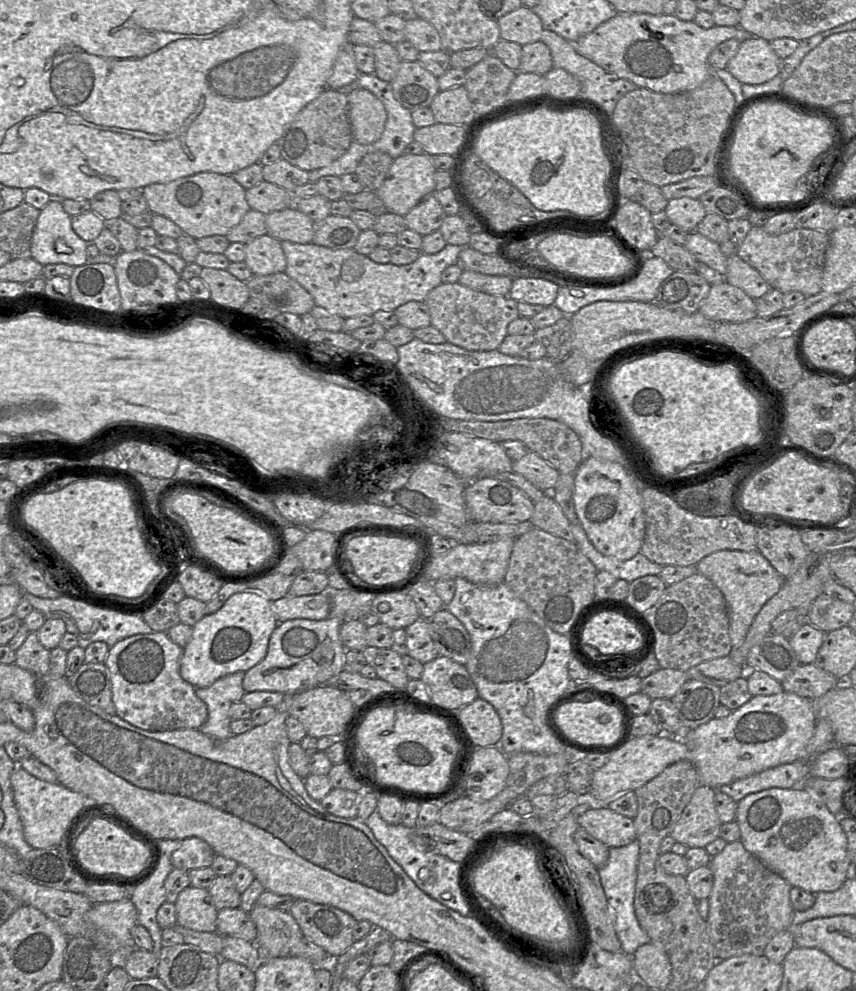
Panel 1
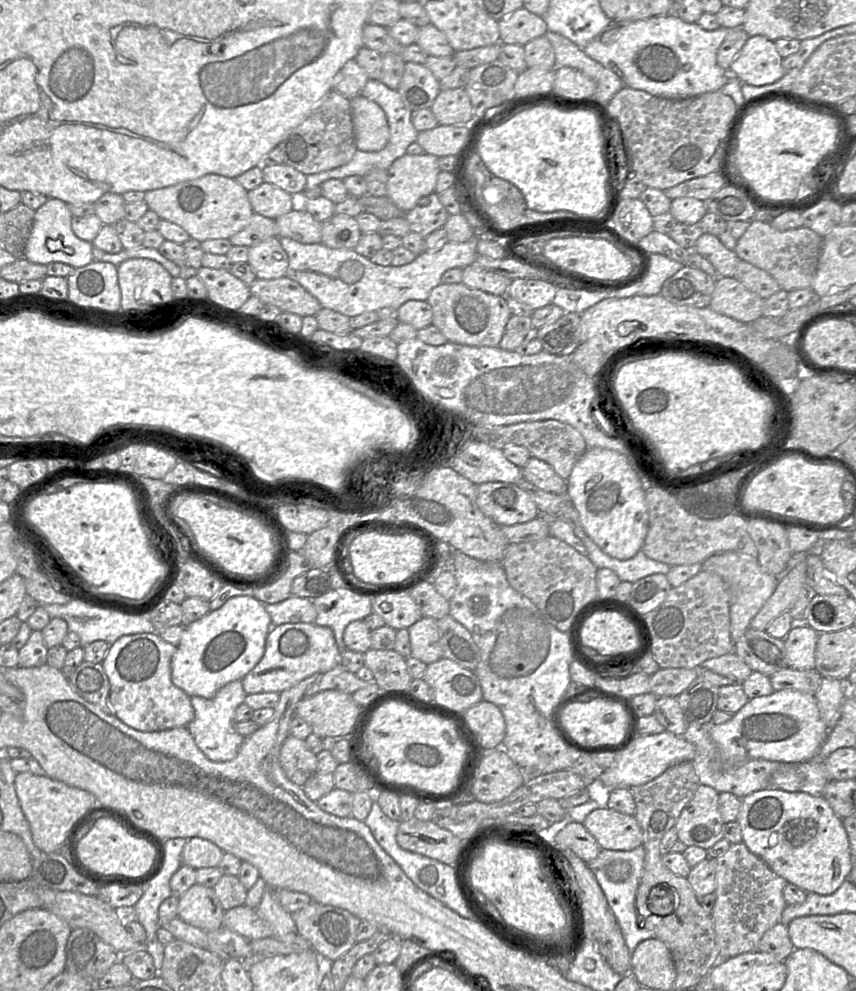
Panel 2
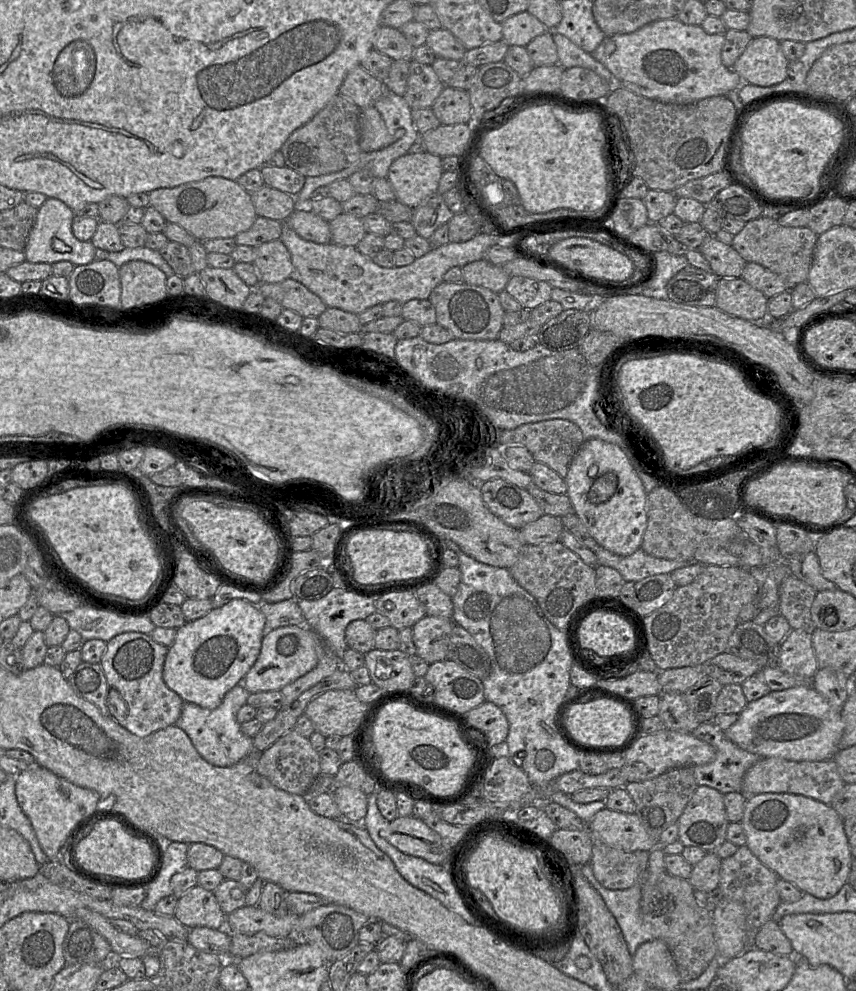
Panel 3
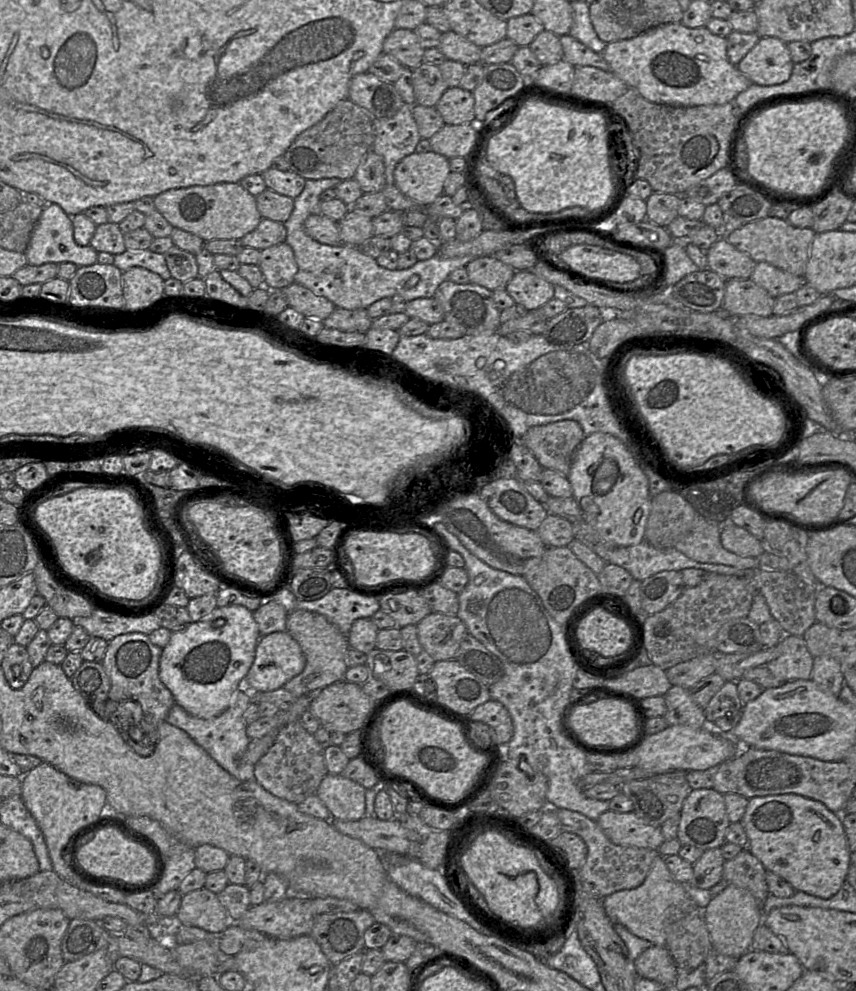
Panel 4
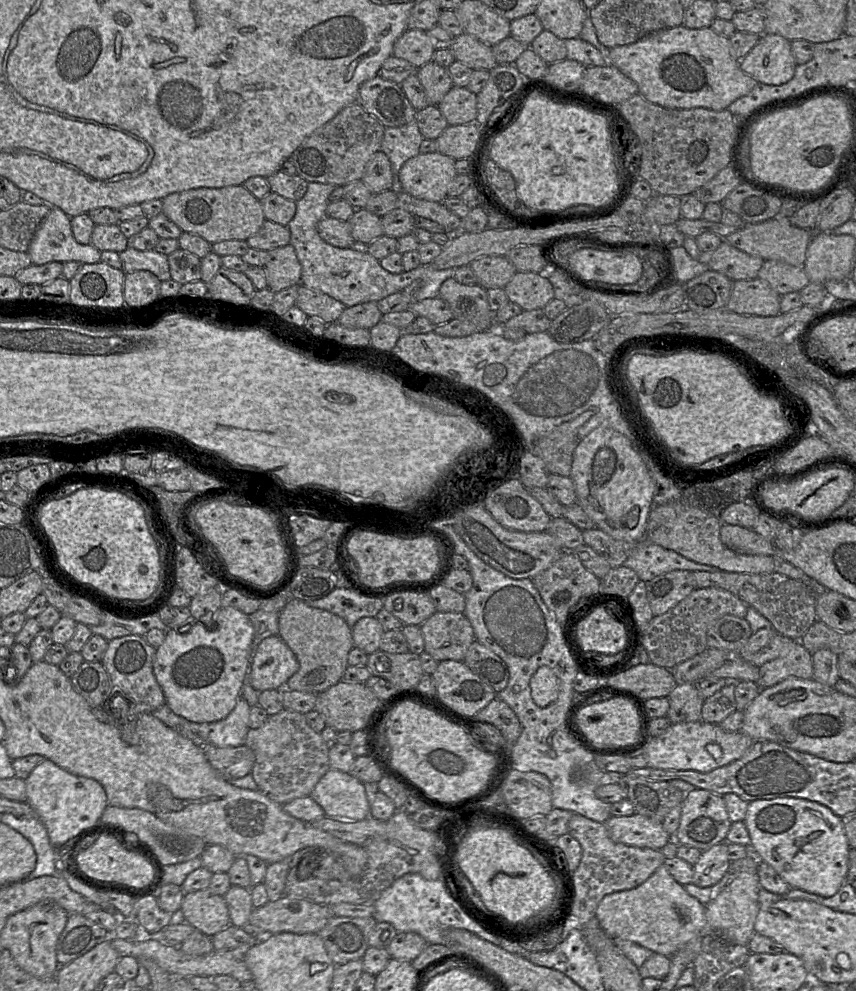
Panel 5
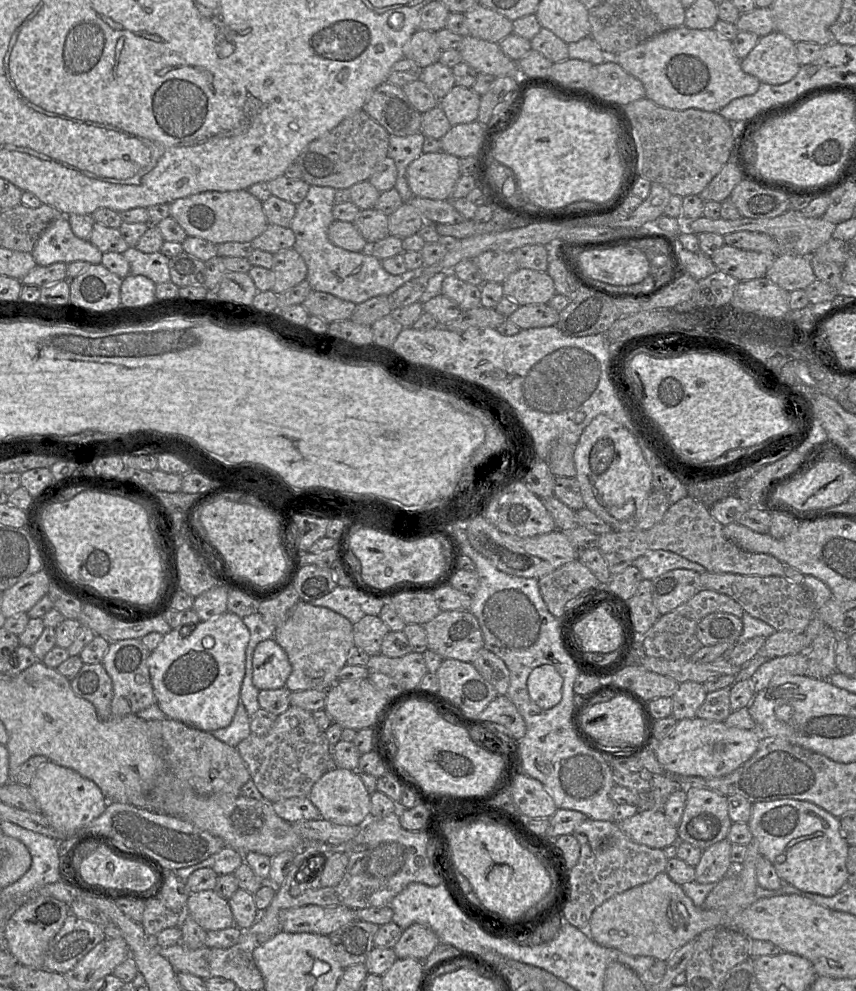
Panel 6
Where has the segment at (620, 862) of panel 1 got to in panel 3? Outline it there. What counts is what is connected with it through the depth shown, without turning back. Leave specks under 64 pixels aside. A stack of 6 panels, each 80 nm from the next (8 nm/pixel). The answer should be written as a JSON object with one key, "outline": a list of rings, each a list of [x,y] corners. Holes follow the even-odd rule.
{"outline":[[[634,851],[634,853],[640,865],[640,881],[627,889],[607,889],[594,876],[590,863],[577,866],[587,881],[602,896],[607,908],[615,917],[631,956],[641,944],[654,939],[654,936],[645,928],[640,908],[643,879],[650,852]]]}

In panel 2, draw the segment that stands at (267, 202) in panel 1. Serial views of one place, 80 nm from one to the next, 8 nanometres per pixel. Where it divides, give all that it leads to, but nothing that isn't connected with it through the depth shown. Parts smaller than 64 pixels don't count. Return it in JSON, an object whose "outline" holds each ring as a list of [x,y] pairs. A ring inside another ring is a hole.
{"outline":[[[267,182],[248,191],[248,198],[254,213],[275,220],[298,205],[298,197]]]}

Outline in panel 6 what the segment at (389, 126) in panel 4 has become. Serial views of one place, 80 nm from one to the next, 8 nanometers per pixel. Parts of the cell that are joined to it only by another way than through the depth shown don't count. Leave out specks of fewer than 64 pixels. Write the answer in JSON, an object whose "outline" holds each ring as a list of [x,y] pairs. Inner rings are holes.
{"outline":[[[421,132],[405,137],[390,135],[388,157],[393,159],[397,169],[397,180],[394,188],[398,191],[403,203],[408,202],[413,197],[408,186],[406,171],[408,165],[423,153],[424,140],[425,137]]]}

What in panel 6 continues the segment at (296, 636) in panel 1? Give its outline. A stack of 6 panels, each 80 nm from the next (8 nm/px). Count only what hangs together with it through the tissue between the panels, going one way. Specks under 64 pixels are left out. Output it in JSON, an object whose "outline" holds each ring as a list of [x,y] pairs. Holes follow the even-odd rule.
{"outline":[[[269,638],[259,642],[252,658],[252,682],[259,690],[285,687],[291,664],[284,649]]]}

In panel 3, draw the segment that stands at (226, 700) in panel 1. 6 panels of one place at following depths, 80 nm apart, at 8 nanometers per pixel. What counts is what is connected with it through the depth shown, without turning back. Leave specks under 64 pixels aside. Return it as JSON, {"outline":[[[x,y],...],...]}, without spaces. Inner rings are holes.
{"outline":[[[241,683],[226,693],[216,709],[204,709],[196,704],[184,702],[181,715],[174,725],[188,735],[196,751],[208,763],[224,768],[234,766],[254,750],[252,738],[241,731],[241,724],[237,721],[237,712],[246,704],[249,695]]]}

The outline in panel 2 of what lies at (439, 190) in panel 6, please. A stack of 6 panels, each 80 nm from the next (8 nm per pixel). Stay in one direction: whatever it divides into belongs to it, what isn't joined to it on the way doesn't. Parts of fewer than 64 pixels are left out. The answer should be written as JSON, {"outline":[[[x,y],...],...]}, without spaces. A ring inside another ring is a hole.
{"outline":[[[405,154],[396,159],[388,169],[386,196],[403,212],[412,210],[423,198],[435,192],[440,172],[439,157],[432,154]]]}

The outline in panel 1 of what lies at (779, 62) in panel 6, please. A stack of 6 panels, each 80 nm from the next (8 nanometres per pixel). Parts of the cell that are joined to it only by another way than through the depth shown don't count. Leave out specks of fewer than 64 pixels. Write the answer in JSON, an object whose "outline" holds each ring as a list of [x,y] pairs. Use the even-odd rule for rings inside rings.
{"outline":[[[750,37],[741,42],[726,70],[741,84],[760,85],[778,74],[779,59],[769,41]]]}

